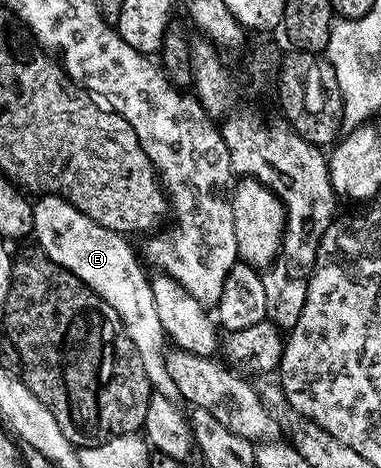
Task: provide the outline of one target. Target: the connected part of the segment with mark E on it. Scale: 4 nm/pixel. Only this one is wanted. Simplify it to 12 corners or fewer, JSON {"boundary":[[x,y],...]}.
{"boundary":[[41,195],[49,260],[115,310],[153,389],[175,397],[151,277],[121,233]]}

